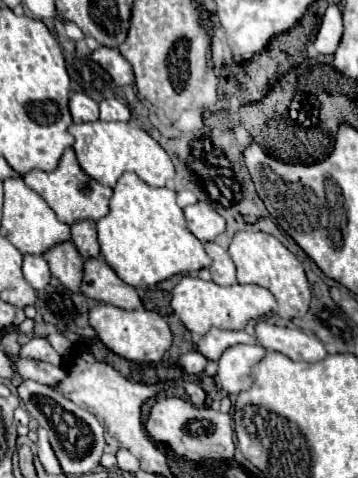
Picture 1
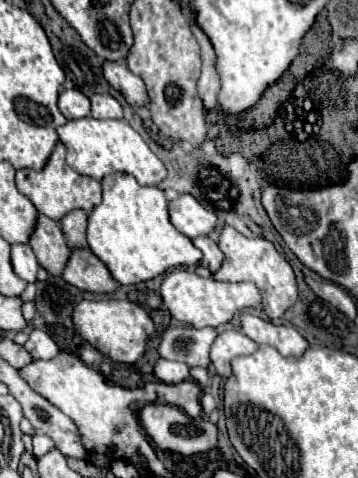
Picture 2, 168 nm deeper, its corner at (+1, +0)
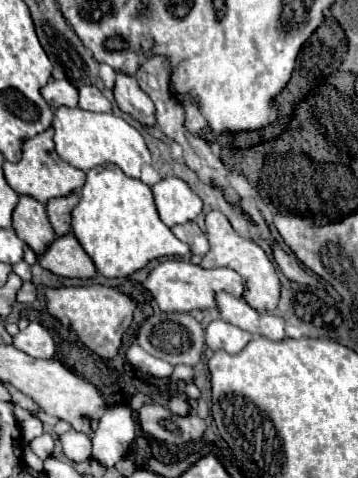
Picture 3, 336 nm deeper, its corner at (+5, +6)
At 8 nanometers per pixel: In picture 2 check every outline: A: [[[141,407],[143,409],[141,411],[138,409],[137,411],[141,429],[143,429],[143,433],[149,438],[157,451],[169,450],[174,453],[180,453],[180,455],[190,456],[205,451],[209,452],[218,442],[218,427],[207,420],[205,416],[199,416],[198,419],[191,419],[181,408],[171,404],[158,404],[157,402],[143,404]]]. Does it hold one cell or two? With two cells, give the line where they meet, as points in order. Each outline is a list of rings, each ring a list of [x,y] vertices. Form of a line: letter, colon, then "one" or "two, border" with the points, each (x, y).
A: one

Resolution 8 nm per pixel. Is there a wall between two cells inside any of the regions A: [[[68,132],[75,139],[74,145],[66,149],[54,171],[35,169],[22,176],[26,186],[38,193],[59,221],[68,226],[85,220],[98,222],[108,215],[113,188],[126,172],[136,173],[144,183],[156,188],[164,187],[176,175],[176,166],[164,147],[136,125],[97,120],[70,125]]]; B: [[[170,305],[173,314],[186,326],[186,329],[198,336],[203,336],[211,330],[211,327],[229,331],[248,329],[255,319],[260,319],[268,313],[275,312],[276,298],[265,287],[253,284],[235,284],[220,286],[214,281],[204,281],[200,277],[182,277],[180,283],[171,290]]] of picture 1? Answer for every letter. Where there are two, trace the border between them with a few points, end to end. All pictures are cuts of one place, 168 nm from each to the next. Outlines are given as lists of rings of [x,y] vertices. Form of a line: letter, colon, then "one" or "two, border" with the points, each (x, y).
A: two, border (73, 147), (79, 165), (101, 184), (112, 188)
B: one

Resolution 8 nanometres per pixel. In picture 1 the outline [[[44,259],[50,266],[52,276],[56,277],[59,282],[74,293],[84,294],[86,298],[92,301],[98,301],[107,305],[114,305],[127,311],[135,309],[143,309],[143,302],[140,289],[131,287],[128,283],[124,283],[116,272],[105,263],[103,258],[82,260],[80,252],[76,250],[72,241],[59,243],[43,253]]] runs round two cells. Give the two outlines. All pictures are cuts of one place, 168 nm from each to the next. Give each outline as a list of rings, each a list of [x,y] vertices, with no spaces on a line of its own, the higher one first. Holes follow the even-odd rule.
[[[72,241],[59,243],[43,253],[52,276],[74,293],[82,294],[84,262]]]
[[[103,258],[84,262],[82,294],[92,301],[114,305],[127,311],[143,309],[140,289],[124,283]]]

